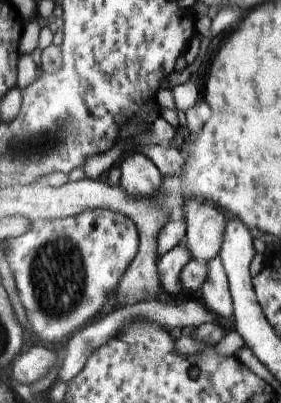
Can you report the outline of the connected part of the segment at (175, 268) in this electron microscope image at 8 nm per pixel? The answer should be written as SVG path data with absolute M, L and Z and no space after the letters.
M184 241L181 244L177 244L172 250L169 250L164 256L158 258L156 268L162 290L165 290L168 294L185 292L183 284L181 284L181 270L191 260L191 252L185 246Z

